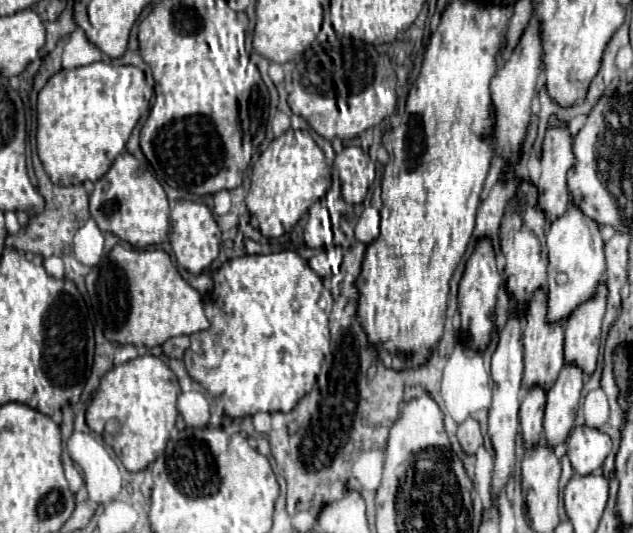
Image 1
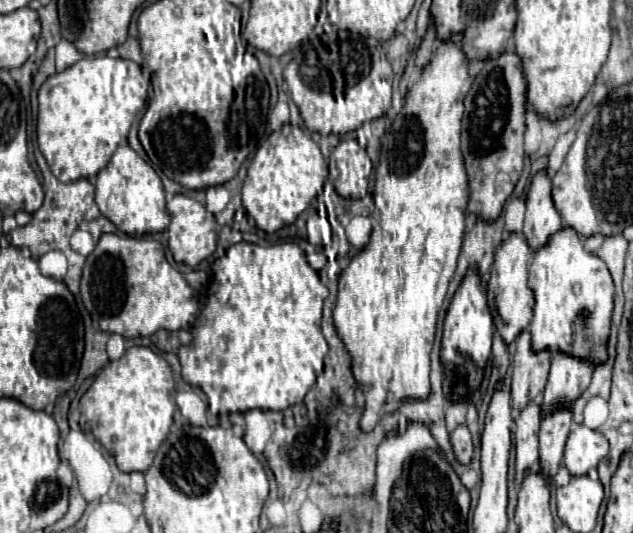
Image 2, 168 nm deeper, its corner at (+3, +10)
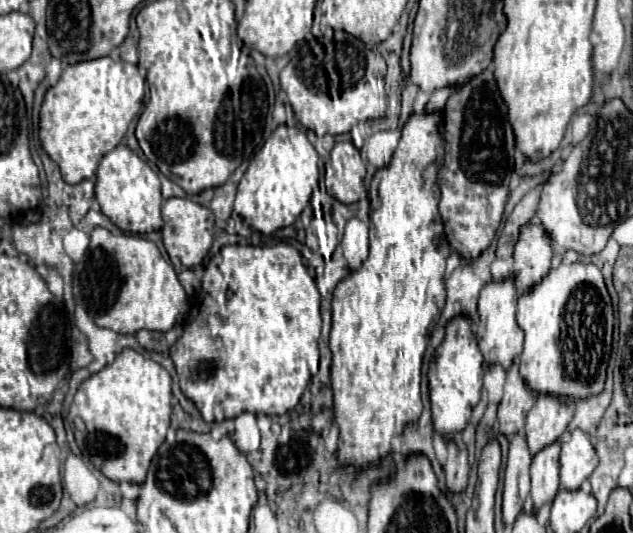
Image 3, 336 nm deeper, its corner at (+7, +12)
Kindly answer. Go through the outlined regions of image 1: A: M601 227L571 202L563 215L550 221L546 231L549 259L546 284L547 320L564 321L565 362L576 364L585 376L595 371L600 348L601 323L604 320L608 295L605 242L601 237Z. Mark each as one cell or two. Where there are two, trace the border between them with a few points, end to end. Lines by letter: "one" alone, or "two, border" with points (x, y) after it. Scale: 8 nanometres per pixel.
A: two, border (604, 275), (596, 285), (594, 292), (588, 298), (581, 301), (568, 314), (565, 321)

